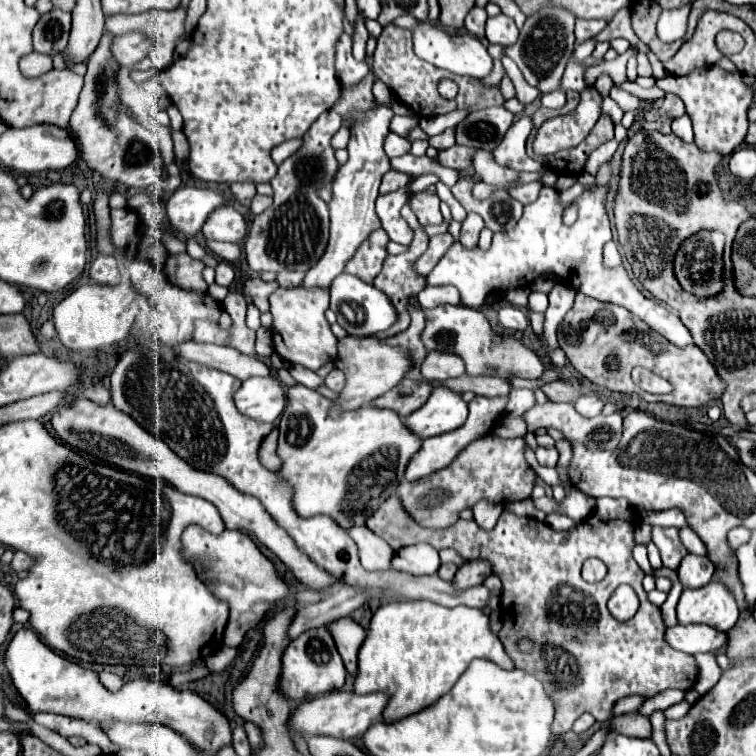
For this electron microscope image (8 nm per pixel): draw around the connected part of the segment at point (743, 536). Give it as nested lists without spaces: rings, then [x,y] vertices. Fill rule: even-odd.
[[[732,528],[728,532],[728,544],[732,550],[736,550],[740,544],[744,544],[748,540],[750,540],[750,530],[746,530],[746,528]]]

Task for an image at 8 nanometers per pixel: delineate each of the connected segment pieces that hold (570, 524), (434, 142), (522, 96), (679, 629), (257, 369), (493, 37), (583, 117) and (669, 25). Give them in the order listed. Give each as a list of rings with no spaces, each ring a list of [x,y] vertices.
[[[550,514],[550,516],[546,516],[546,524],[550,524],[556,532],[562,532],[566,528],[574,528],[576,526],[574,520],[570,520],[568,516],[562,516],[562,514]]]
[[[448,128],[448,130],[444,130],[442,134],[432,136],[432,138],[428,140],[428,144],[430,144],[432,148],[436,148],[438,152],[448,150],[450,146],[454,146],[454,144],[456,144],[456,140],[454,140],[454,130],[452,130],[452,128]]]
[[[502,58],[502,64],[504,64],[504,68],[506,68],[506,74],[510,74],[510,78],[512,78],[512,82],[514,82],[514,88],[516,88],[516,98],[520,100],[520,102],[524,102],[524,104],[530,104],[532,100],[536,100],[538,96],[540,96],[540,92],[538,92],[538,88],[532,88],[522,76],[520,76],[520,70],[518,70],[518,66],[510,60],[510,58]]]
[[[678,624],[666,630],[664,640],[670,644],[670,648],[694,656],[698,652],[718,650],[726,642],[726,634],[706,624]]]
[[[184,342],[178,346],[178,354],[236,376],[238,380],[246,380],[250,376],[270,376],[270,368],[262,360],[258,360],[256,356],[246,356],[228,346]]]
[[[498,14],[494,18],[488,18],[486,22],[486,38],[492,44],[500,44],[500,46],[510,46],[518,40],[518,28],[514,24],[512,18]]]
[[[586,88],[580,92],[580,104],[574,112],[566,116],[556,116],[542,124],[534,140],[534,154],[550,156],[554,152],[574,148],[590,134],[590,128],[600,118],[602,96],[596,88]]]
[[[690,6],[680,10],[664,10],[658,20],[656,34],[658,38],[682,38],[686,34],[686,20],[688,20]]]

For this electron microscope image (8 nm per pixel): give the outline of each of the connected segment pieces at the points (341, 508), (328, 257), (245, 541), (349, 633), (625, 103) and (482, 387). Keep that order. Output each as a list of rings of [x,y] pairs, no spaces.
[[[294,384],[288,388],[288,406],[280,418],[280,438],[278,438],[278,456],[284,466],[278,472],[284,480],[294,486],[294,508],[302,518],[326,514],[334,518],[334,522],[342,528],[360,526],[386,498],[390,498],[410,462],[410,458],[422,448],[422,438],[414,434],[404,420],[386,408],[362,406],[358,410],[346,410],[338,418],[330,416],[334,402],[310,390],[302,384]]]
[[[374,100],[374,108],[366,110],[366,112],[358,112],[352,110],[344,116],[344,122],[350,128],[350,142],[348,142],[348,162],[340,166],[334,184],[332,184],[332,202],[330,202],[330,242],[328,248],[324,252],[324,256],[318,260],[318,264],[314,268],[308,270],[308,274],[304,276],[302,286],[304,288],[330,288],[332,280],[344,272],[344,266],[348,264],[348,260],[354,256],[354,252],[358,252],[362,240],[366,240],[366,236],[370,236],[370,232],[382,228],[376,212],[374,212],[374,202],[378,196],[378,186],[382,176],[390,170],[390,162],[388,156],[382,148],[388,130],[388,124],[392,120],[394,112],[380,104],[378,100]]]
[[[188,526],[182,534],[182,546],[184,558],[200,564],[202,580],[230,606],[230,620],[224,632],[224,644],[228,646],[238,648],[246,632],[266,616],[272,604],[288,596],[288,584],[276,574],[274,566],[256,548],[256,544],[242,532],[224,530],[220,536],[210,536],[200,526]]]
[[[340,618],[338,622],[330,624],[328,628],[336,640],[336,646],[338,646],[342,660],[344,660],[346,670],[352,676],[356,676],[356,672],[358,672],[358,650],[366,638],[364,628],[358,626],[352,618]]]
[[[614,86],[614,88],[610,90],[610,98],[614,98],[624,112],[638,108],[638,98],[632,96],[632,94],[628,94],[628,92],[624,92],[624,90],[618,88],[618,86]]]
[[[464,376],[464,378],[452,378],[446,382],[434,382],[436,386],[446,386],[454,392],[466,392],[472,390],[478,396],[486,398],[498,398],[498,396],[508,396],[510,384],[504,378],[498,376]]]

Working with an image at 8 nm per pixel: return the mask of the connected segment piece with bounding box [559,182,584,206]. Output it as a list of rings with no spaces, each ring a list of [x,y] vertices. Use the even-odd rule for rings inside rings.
[[[577,182],[569,190],[559,192],[559,202],[563,206],[571,204],[584,192],[584,185]]]

